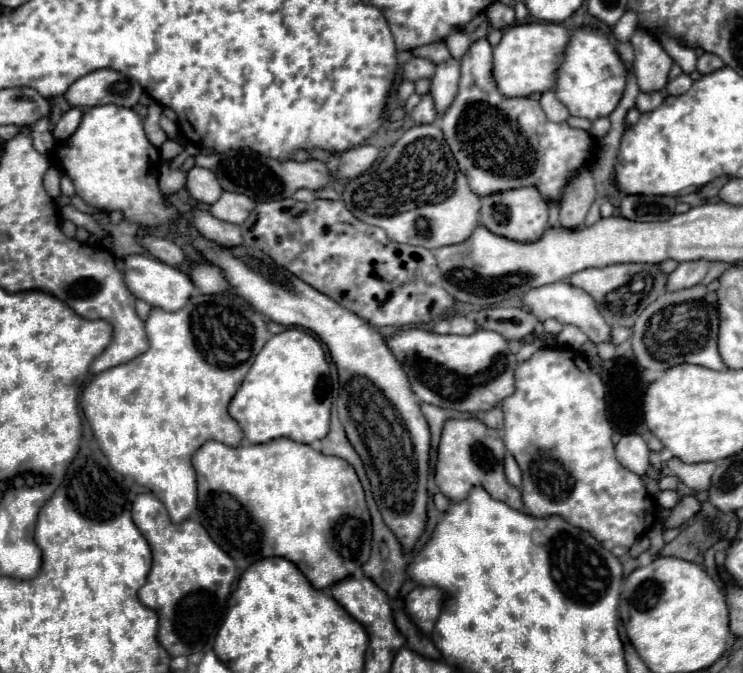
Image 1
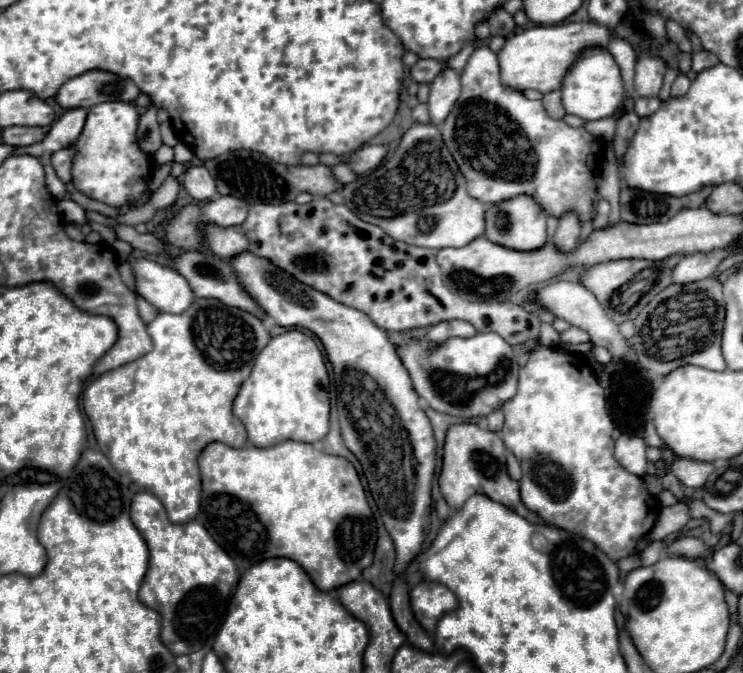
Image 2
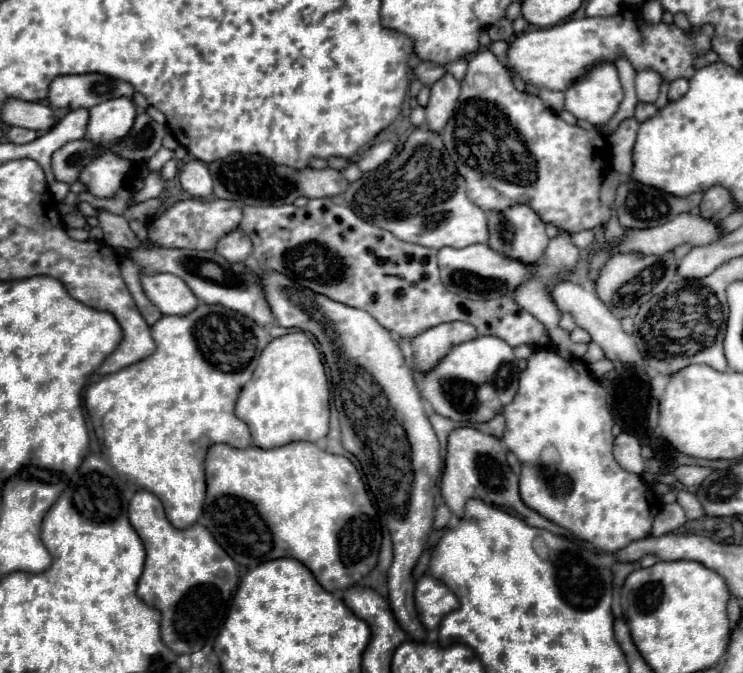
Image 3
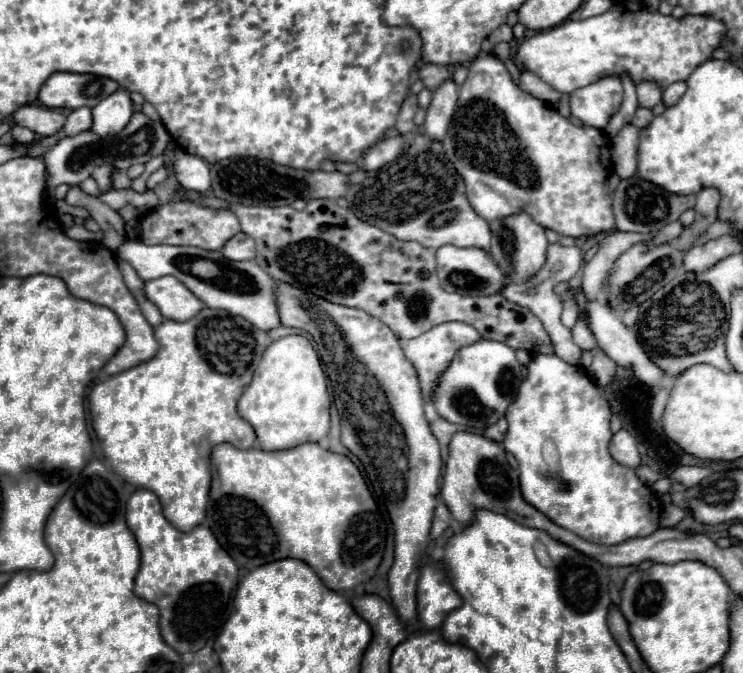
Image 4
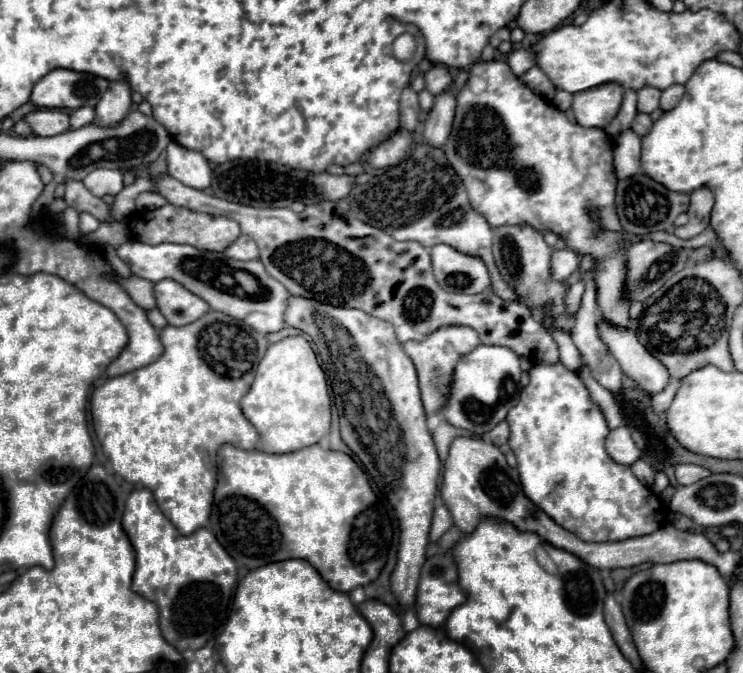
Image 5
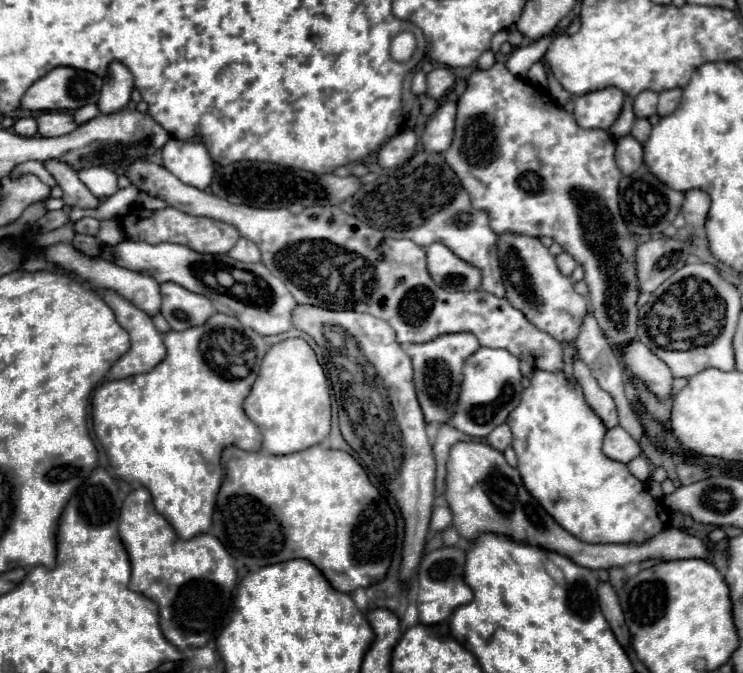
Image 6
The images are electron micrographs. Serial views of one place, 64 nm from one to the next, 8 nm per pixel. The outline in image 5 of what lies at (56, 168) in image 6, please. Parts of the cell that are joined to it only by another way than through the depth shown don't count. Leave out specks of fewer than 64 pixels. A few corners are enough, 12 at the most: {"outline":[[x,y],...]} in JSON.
{"outline":[[74,178],[64,180],[64,202],[100,222],[112,220],[108,204]]}

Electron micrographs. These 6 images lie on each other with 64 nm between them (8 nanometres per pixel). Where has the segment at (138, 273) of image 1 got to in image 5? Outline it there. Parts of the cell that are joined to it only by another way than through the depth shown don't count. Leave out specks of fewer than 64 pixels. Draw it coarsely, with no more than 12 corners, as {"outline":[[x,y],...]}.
{"outline":[[174,280],[156,284],[170,326],[196,322],[210,304]]}

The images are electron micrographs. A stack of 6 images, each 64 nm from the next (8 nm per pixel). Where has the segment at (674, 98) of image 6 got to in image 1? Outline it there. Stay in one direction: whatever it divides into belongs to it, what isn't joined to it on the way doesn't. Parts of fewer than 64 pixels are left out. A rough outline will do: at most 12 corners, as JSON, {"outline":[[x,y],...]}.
{"outline":[[680,74],[666,86],[666,94],[680,96],[692,86],[688,74]]}

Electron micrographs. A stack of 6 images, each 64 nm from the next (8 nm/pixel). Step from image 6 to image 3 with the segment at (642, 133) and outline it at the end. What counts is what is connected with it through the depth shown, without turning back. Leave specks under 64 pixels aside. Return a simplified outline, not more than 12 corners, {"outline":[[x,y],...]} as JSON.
{"outline":[[638,104],[634,118],[644,122],[656,114],[654,104]]}

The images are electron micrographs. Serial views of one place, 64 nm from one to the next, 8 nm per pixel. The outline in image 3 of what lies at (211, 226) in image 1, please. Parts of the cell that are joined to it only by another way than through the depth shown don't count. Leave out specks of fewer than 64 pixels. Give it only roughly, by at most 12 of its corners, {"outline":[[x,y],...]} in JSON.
{"outline":[[242,230],[220,240],[216,252],[228,262],[252,256],[252,240]]}

